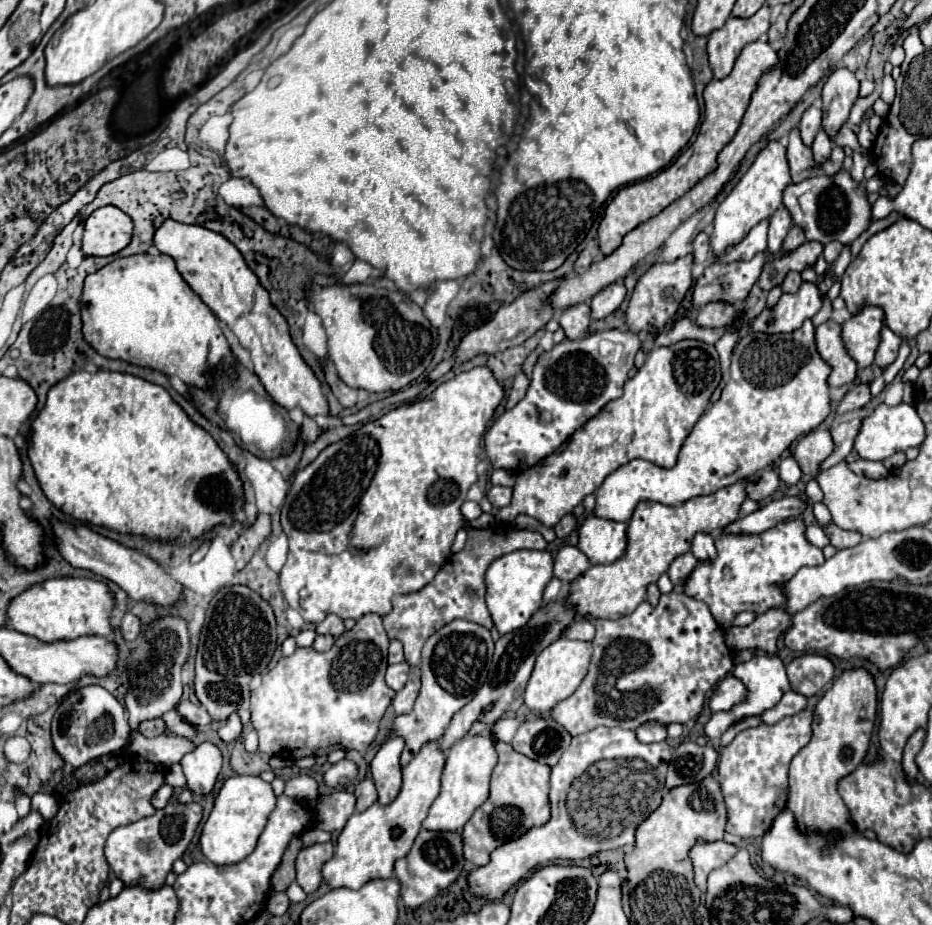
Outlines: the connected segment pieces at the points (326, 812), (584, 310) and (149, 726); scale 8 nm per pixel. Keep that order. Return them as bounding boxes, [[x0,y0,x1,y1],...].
[[315,789,355,833],[559,303,591,339],[141,719,165,737]]

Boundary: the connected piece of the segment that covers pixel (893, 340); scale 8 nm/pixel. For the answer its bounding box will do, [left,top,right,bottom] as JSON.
[875,327,901,369]

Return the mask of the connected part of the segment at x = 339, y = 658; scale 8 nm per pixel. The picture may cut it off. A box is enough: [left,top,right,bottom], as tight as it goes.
[251,615,395,759]

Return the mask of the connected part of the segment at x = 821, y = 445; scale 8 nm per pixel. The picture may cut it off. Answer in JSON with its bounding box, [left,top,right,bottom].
[793,429,833,475]

